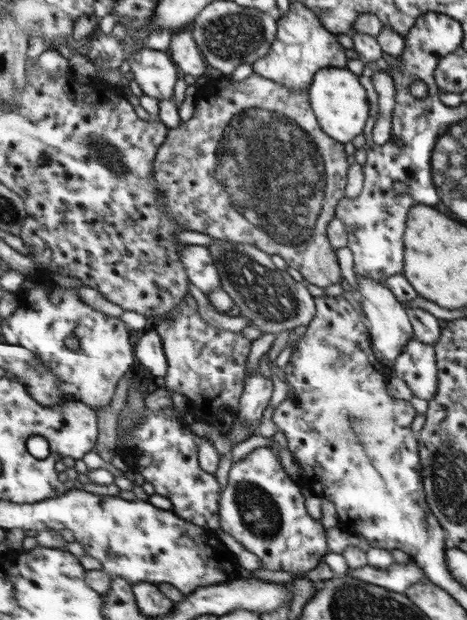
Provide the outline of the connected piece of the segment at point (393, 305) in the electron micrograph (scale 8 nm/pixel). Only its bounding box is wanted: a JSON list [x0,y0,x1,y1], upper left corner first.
[358,278,415,367]

